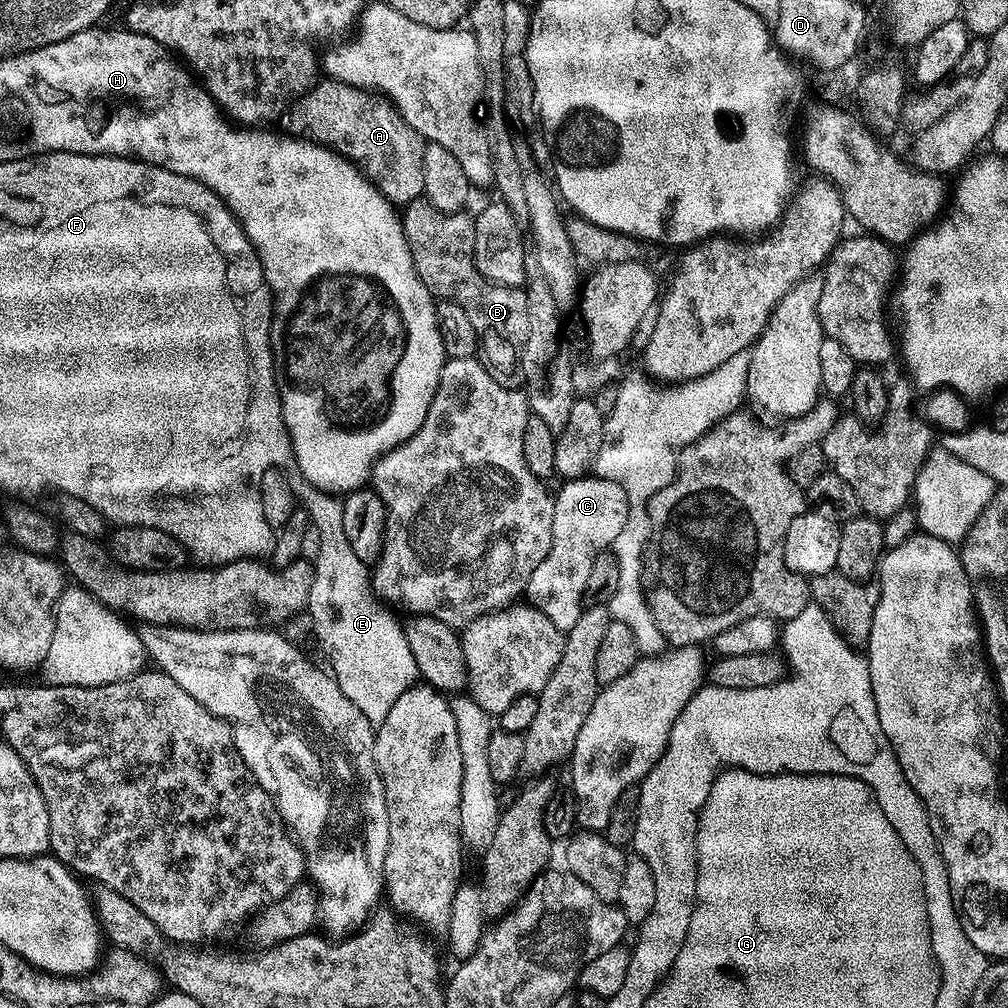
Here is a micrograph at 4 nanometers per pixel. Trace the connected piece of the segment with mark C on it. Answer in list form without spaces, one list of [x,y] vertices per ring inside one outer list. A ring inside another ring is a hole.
[[[595,474],[565,480],[559,486],[561,488],[554,492],[554,530],[550,554],[546,554],[546,558],[538,562],[538,570],[530,574],[526,600],[531,607],[550,618],[560,632],[567,634],[580,617],[594,558],[609,551],[614,538],[622,534],[622,526],[626,526],[628,499],[626,490],[622,490],[618,482],[610,482]]]

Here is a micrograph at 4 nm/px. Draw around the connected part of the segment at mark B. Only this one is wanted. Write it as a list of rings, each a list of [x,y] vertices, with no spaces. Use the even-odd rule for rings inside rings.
[[[415,200],[407,204],[402,212],[404,237],[412,255],[414,270],[421,282],[432,291],[433,297],[437,301],[450,300],[466,310],[466,318],[470,318],[470,326],[474,326],[476,337],[480,339],[478,352],[490,378],[507,388],[519,389],[522,379],[518,361],[530,330],[525,289],[503,288],[500,284],[491,284],[476,269],[476,221],[468,215],[467,211],[439,212],[427,200]]]

